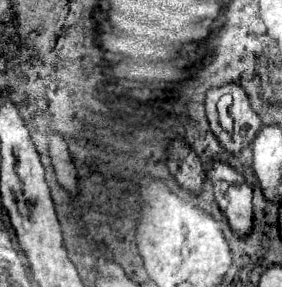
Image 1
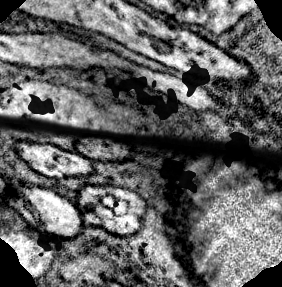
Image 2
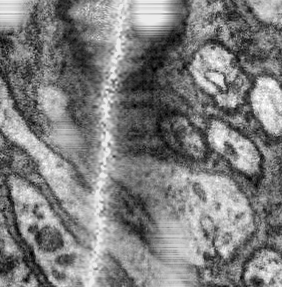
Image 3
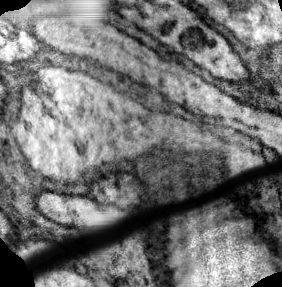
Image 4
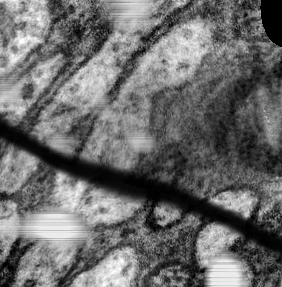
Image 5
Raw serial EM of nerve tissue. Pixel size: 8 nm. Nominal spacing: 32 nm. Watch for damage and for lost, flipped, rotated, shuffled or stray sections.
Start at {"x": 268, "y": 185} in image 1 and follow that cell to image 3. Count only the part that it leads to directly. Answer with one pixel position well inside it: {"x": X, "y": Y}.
{"x": 274, "y": 110}

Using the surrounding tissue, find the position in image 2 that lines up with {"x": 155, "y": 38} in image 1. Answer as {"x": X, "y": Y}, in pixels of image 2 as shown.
{"x": 215, "y": 200}

